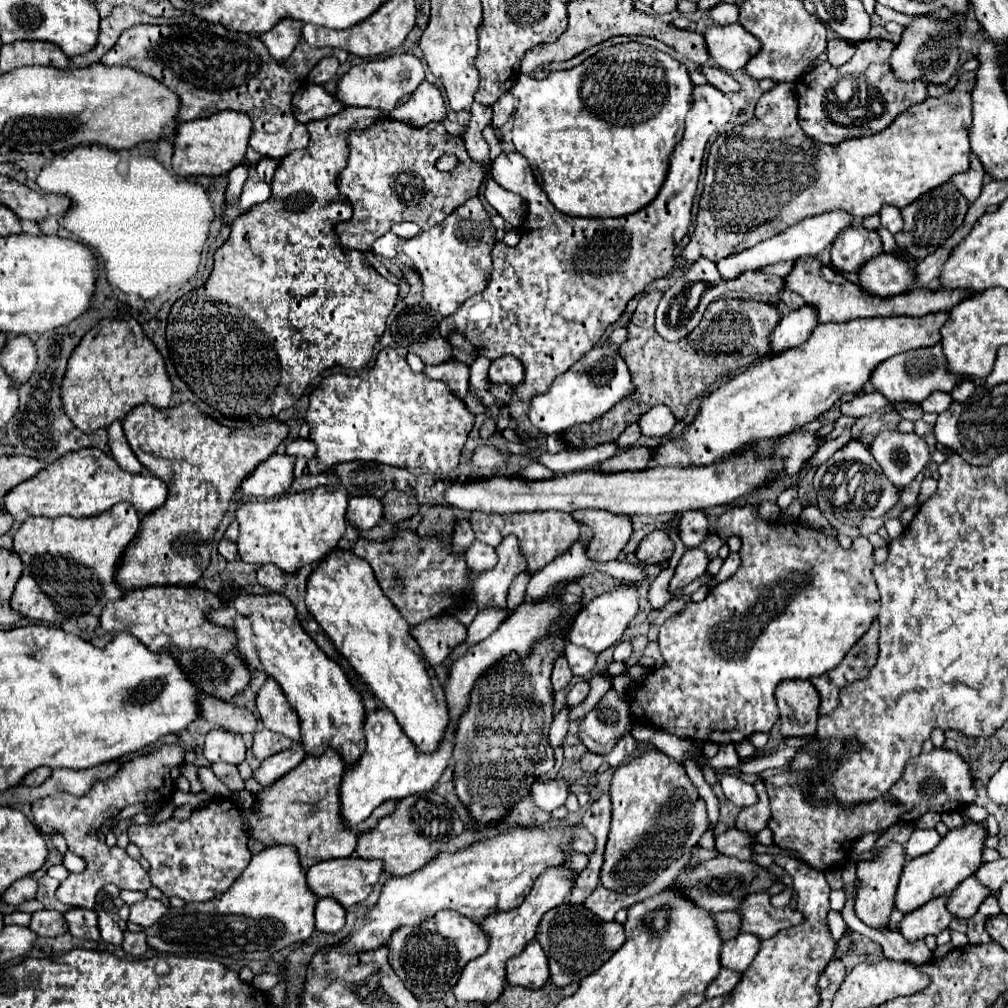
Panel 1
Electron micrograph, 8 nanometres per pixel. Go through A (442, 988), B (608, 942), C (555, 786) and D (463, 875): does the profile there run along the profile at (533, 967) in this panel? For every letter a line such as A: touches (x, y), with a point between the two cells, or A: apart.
A: apart
B: touches (545, 956)
C: apart
D: apart

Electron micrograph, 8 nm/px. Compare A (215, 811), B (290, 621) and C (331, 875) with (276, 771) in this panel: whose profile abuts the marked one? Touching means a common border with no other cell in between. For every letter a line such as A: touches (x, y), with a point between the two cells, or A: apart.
A: apart
B: touches (302, 748)
C: apart

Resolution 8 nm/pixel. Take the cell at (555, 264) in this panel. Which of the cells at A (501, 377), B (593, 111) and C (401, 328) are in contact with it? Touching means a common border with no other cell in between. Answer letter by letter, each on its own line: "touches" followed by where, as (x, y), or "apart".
A: touches (520, 363)
B: touches (602, 216)
C: touches (439, 329)

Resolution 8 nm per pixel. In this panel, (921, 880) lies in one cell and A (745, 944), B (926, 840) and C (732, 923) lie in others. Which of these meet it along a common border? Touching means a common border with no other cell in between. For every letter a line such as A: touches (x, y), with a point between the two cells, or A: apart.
A: apart
B: touches (928, 852)
C: apart

